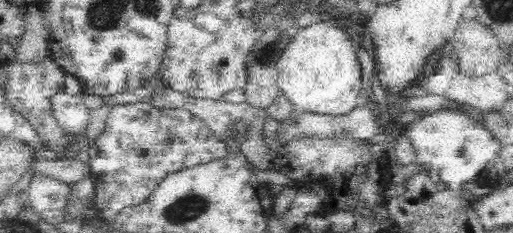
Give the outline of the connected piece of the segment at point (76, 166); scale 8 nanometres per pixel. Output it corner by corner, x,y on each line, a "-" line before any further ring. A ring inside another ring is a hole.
60,157
57,160
42,160
39,164
35,163
32,169
35,175
44,175
65,186
91,176
90,166
82,158
68,160

